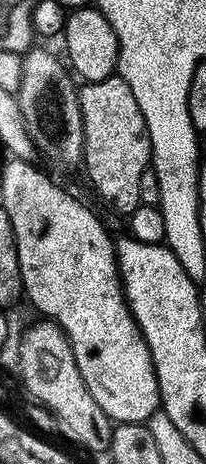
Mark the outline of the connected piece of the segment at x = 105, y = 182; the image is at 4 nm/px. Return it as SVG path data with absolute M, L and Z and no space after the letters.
M112 76L78 87L83 121L83 161L87 178L111 210L129 216L141 205L141 172L151 166L151 137L141 107L125 80Z

